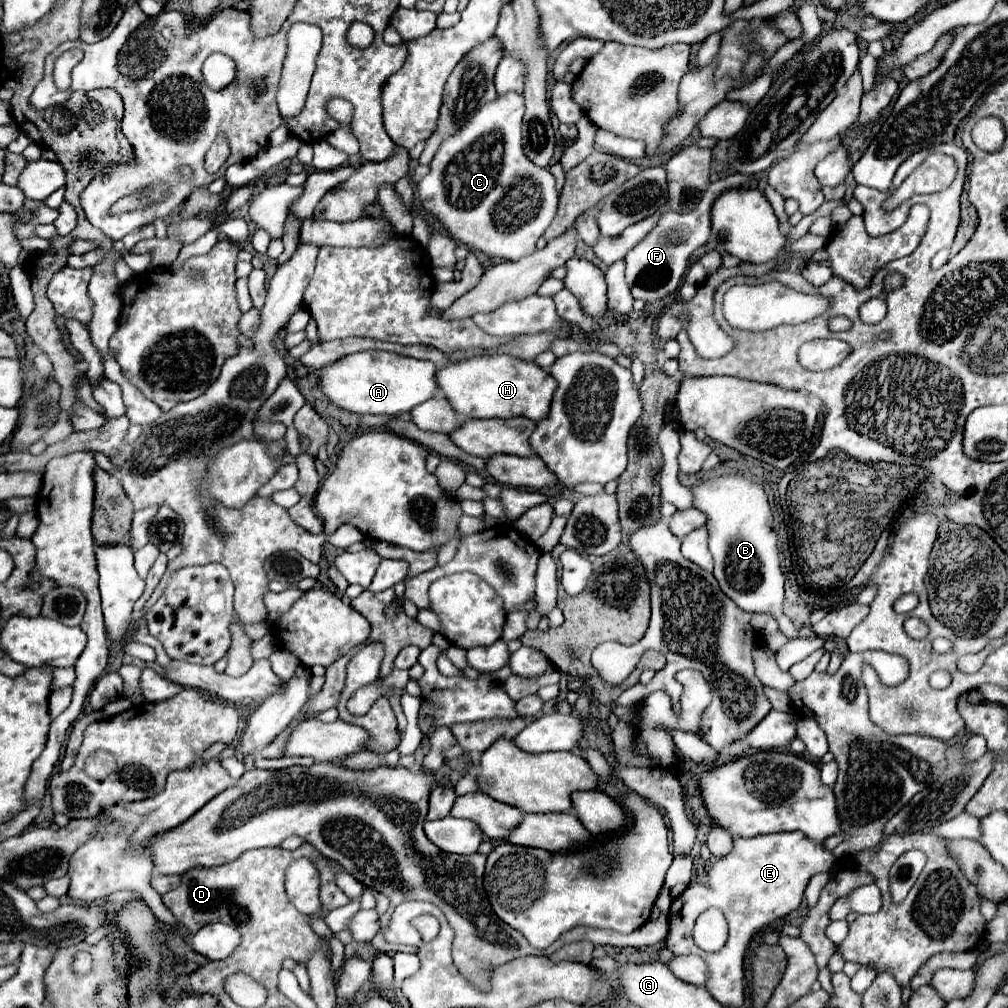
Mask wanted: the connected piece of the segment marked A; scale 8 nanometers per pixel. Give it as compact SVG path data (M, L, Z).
M360 351L360 353L352 353L348 357L342 357L340 361L334 361L332 365L326 365L324 369L318 369L318 387L320 391L340 409L350 411L350 413L358 413L358 415L400 415L410 411L412 407L428 401L430 397L434 397L436 391L436 375L438 367L430 361L420 361L420 359L412 359L412 357L402 357L396 353L388 353L388 351Z

